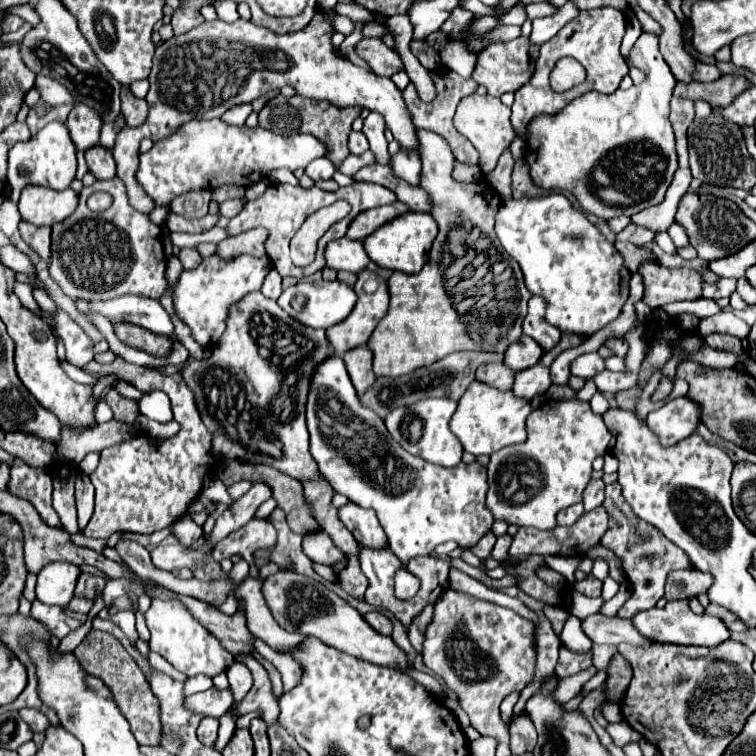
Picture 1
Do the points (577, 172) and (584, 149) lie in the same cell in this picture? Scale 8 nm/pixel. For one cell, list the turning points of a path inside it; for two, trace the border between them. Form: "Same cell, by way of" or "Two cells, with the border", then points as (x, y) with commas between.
Same cell, by way of (575, 161)

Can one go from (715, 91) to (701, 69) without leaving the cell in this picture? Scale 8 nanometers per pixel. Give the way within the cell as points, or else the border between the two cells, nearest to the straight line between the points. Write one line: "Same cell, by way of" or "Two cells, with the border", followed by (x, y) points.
Two cells, with the border (692, 81), (710, 83), (716, 81), (718, 78), (721, 78), (721, 76)

